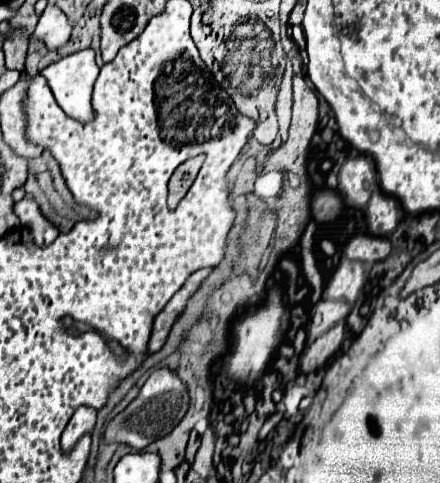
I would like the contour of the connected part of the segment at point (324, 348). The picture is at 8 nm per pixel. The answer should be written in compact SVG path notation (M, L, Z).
M338 322L334 328L330 328L330 332L316 338L314 344L304 350L300 370L312 372L312 370L324 366L324 362L340 348L340 344L344 340L344 328L346 328L346 322Z

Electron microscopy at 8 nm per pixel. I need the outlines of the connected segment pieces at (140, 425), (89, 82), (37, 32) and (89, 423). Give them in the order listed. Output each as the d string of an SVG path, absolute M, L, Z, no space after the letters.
M154 370L144 386L140 388L140 394L128 404L128 408L122 412L120 418L114 418L108 428L102 434L102 442L106 442L106 436L110 442L116 444L128 444L136 450L146 448L154 440L166 436L172 430L172 424L176 426L188 408L188 392L180 378L176 378L170 370Z
M92 48L74 52L50 66L46 66L40 74L48 80L48 86L58 102L58 106L66 112L66 116L78 120L78 122L90 122L94 118L94 110L92 110L92 88L94 88L94 80L98 78L100 68L96 66L96 54Z
M46 6L34 28L34 38L42 40L48 50L58 50L70 40L70 34L72 26L66 14L58 6Z
M80 406L72 420L68 422L64 434L62 434L62 452L70 452L76 442L84 436L84 434L92 434L94 426L96 426L97 411L89 406Z

